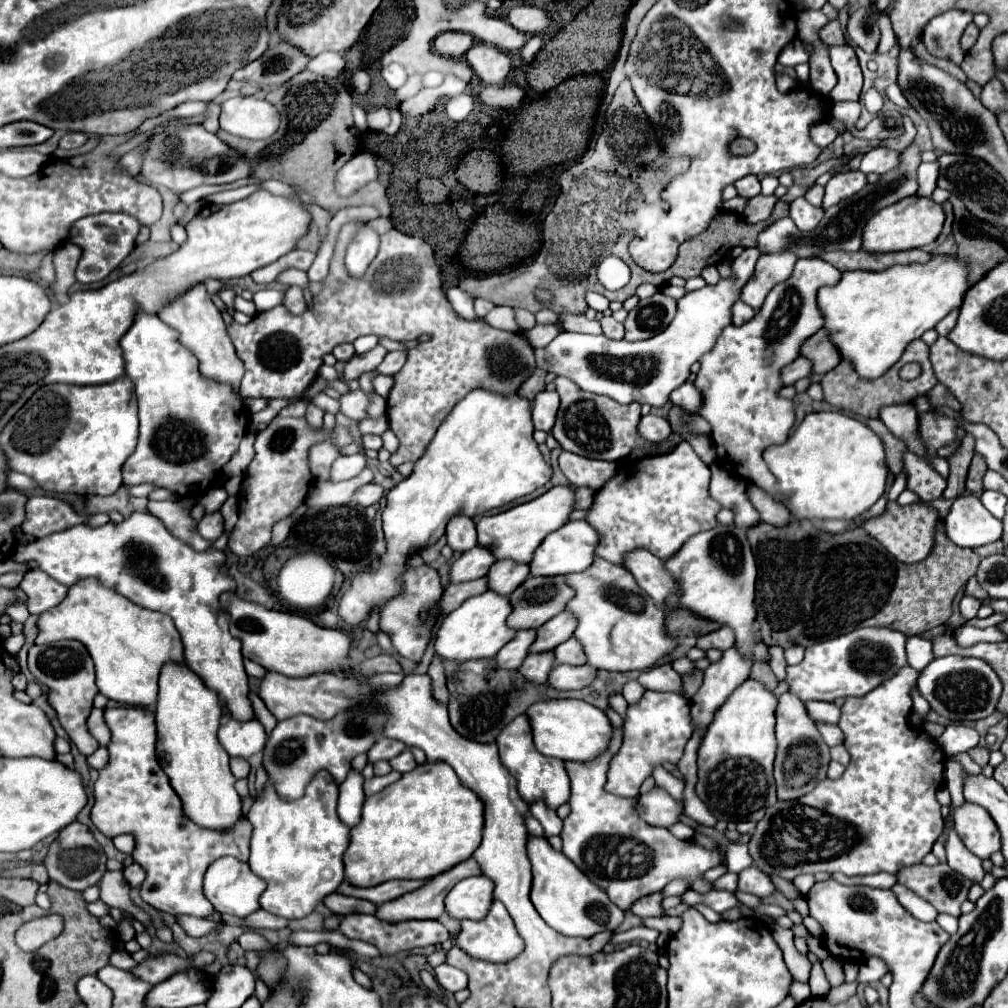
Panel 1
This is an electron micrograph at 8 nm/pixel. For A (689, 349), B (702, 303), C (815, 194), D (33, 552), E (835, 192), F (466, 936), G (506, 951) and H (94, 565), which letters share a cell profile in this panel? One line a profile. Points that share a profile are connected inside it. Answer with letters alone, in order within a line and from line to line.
A B
C
D H
E
F G

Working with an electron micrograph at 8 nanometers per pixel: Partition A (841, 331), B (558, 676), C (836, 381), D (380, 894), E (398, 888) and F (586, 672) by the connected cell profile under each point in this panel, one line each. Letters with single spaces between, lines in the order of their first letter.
A
B F
C
D E

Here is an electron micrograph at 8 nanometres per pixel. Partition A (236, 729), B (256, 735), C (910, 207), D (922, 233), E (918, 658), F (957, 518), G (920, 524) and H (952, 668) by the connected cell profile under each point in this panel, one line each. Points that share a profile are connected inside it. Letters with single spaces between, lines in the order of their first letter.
A B
C D
E
F
G
H

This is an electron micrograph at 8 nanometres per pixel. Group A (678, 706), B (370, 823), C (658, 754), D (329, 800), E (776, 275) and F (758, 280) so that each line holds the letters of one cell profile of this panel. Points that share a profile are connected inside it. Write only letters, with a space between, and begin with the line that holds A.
A C
B
D
E F

